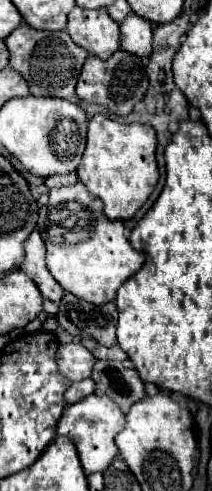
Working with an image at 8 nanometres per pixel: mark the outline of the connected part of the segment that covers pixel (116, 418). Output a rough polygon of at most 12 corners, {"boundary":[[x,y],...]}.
{"boundary":[[107,395],[65,405],[57,435],[75,443],[87,475],[117,455],[123,413]]}

